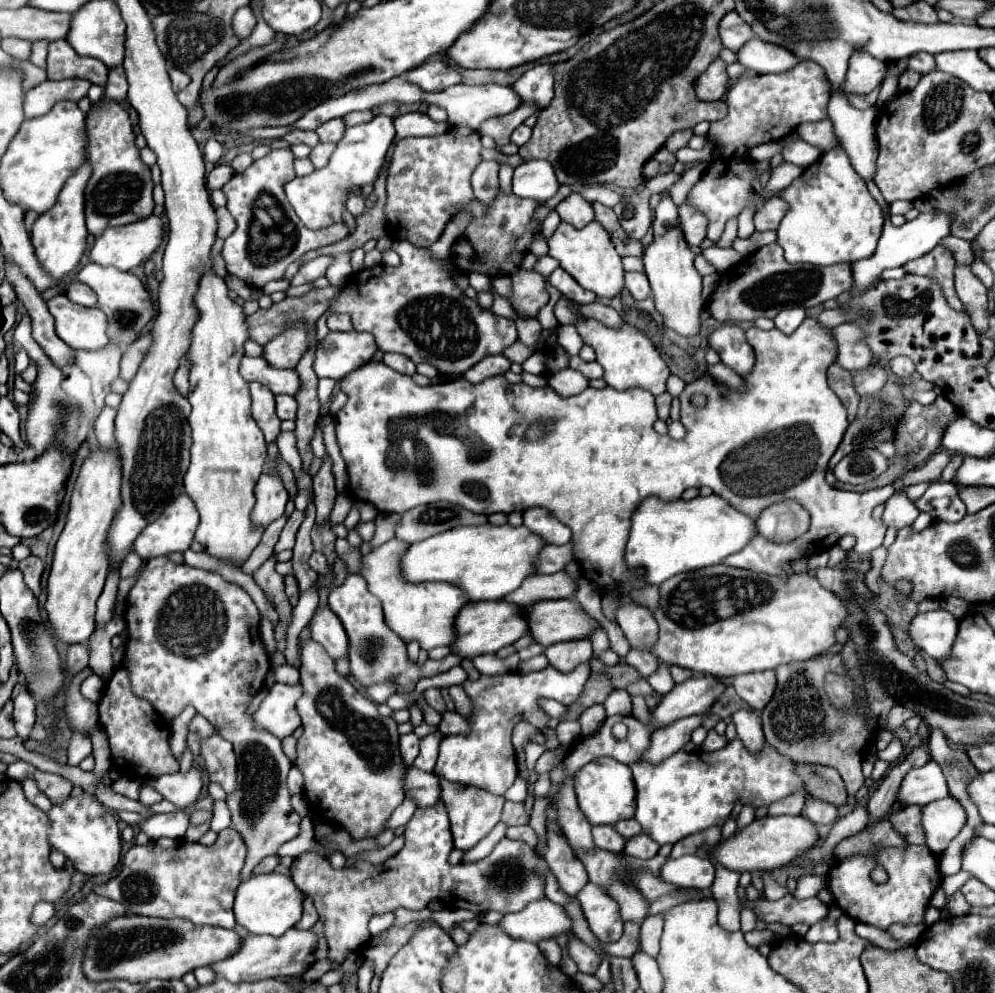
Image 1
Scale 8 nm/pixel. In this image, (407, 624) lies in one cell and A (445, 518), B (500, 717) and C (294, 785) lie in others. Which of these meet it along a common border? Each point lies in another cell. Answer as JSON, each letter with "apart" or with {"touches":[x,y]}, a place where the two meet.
{"A":{"touches":[401,540]},"B":"apart","C":"apart"}

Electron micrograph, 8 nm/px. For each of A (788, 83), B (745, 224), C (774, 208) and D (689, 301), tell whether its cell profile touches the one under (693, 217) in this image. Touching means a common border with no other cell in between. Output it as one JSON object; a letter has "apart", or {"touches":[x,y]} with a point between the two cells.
{"A":{"touches":[701,212]},"B":"apart","C":"apart","D":{"touches":[684,236]}}

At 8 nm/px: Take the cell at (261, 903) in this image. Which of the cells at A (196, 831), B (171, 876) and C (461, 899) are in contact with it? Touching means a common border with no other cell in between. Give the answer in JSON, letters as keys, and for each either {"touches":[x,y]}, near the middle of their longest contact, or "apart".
{"A":"apart","B":{"touches":[233,904]},"C":{"touches":[297,886]}}

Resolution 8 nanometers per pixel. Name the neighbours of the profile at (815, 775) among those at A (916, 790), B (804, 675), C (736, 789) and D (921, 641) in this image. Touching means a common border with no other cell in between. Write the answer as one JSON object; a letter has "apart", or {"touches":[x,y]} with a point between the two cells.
{"A":"apart","B":{"touches":[827,766]},"C":{"touches":[798,776]},"D":"apart"}

